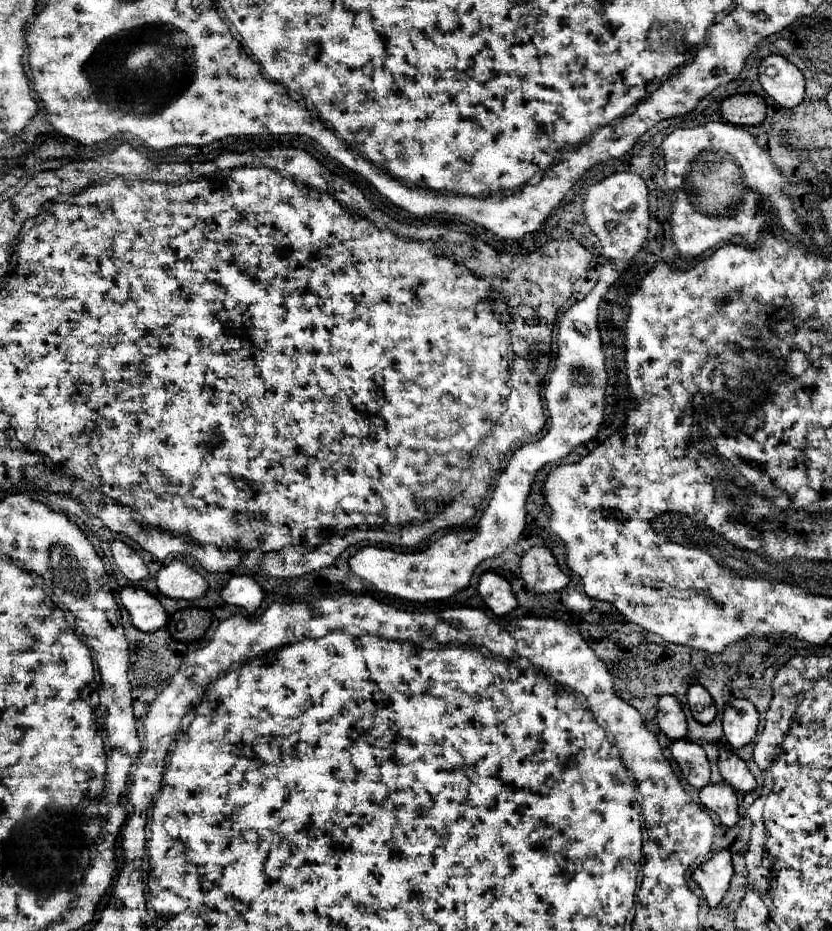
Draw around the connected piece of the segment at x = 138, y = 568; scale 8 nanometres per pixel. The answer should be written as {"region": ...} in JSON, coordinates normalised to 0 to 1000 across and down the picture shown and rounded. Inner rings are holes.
{"region":[[[137,580],[132,584],[132,591],[137,593],[135,597],[137,597],[139,608],[156,625],[166,625],[178,619],[178,608],[168,599],[168,595],[163,591],[159,591],[154,584],[149,584],[147,580]]]}

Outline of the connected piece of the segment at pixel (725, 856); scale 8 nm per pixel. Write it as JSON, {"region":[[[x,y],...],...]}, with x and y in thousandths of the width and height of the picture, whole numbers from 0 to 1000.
{"region":[[[875,913],[861,915],[851,926],[841,928],[832,939],[832,943],[839,947],[841,956],[846,958],[846,965],[853,975],[865,971],[865,967],[875,958],[875,950],[877,950],[880,941],[882,941],[882,932],[880,932]]]}

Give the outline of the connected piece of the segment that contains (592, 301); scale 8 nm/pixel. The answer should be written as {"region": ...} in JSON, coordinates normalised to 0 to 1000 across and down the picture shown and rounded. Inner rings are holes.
{"region":[[[721,299],[702,322],[692,324],[673,339],[668,391],[654,415],[661,460],[649,473],[635,475],[615,485],[572,567],[563,571],[538,571],[507,593],[474,593],[466,589],[440,586],[418,602],[425,617],[469,640],[495,647],[534,644],[565,627],[565,619],[579,602],[599,597],[603,591],[620,583],[632,567],[632,535],[637,531],[644,505],[683,490],[695,477],[712,473],[726,451],[731,402],[719,354],[719,331],[733,305],[733,299]]]}

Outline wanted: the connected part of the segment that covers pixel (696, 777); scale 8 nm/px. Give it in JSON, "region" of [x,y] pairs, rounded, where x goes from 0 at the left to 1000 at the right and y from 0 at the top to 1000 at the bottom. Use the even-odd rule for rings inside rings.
{"region":[[[813,795],[808,799],[808,812],[815,818],[822,838],[844,849],[853,836],[853,818],[841,799],[829,795]]]}

